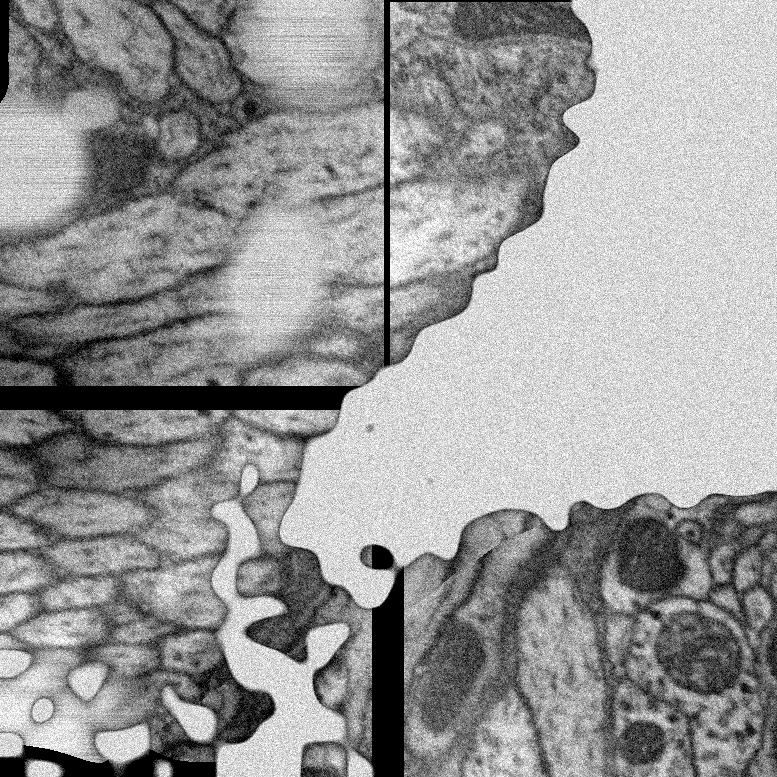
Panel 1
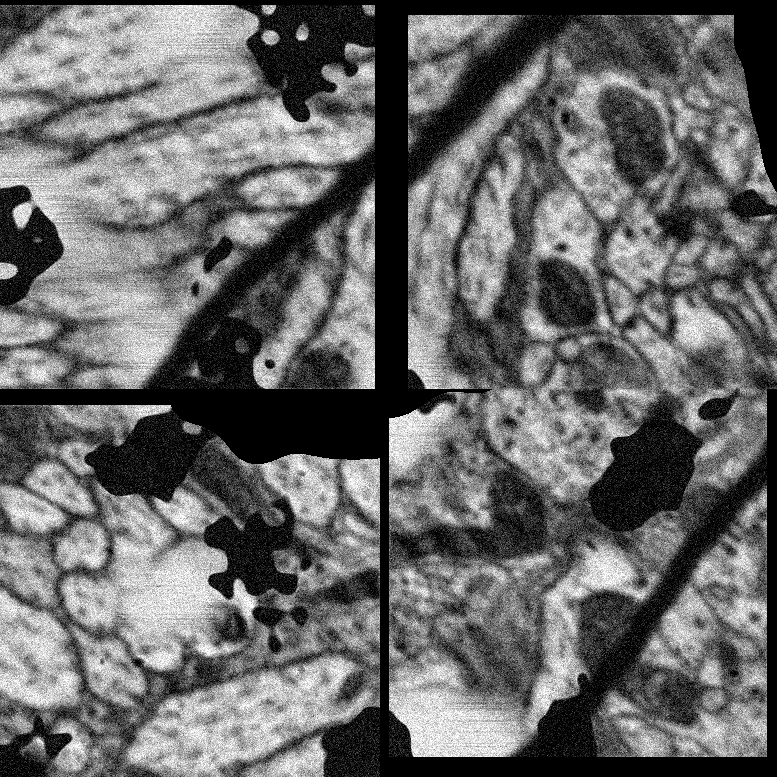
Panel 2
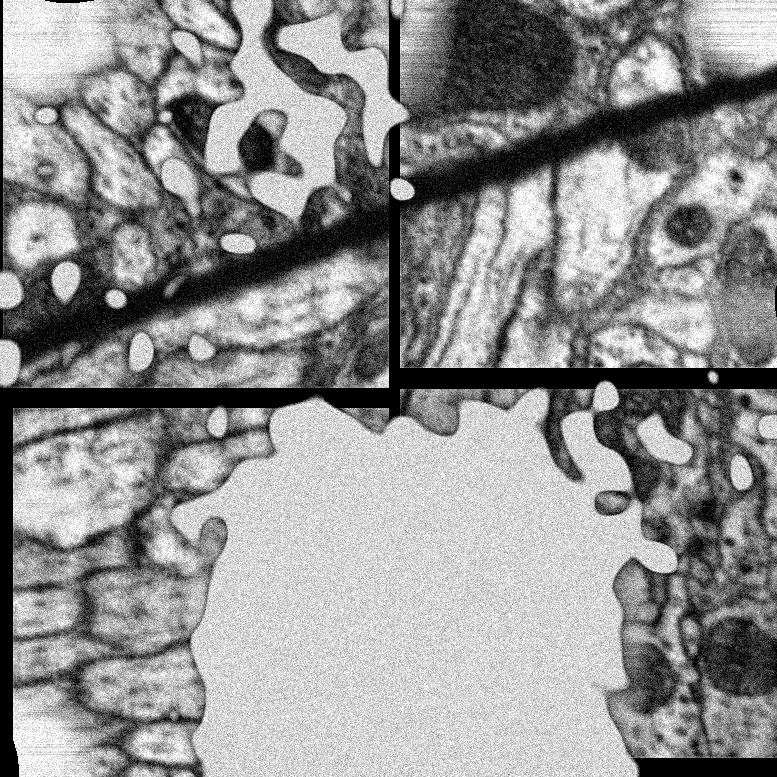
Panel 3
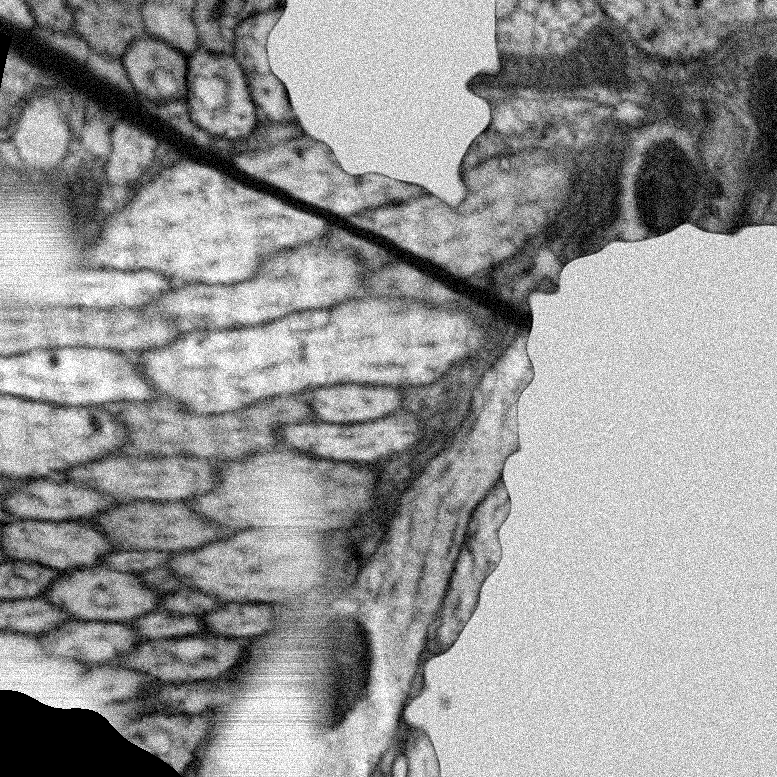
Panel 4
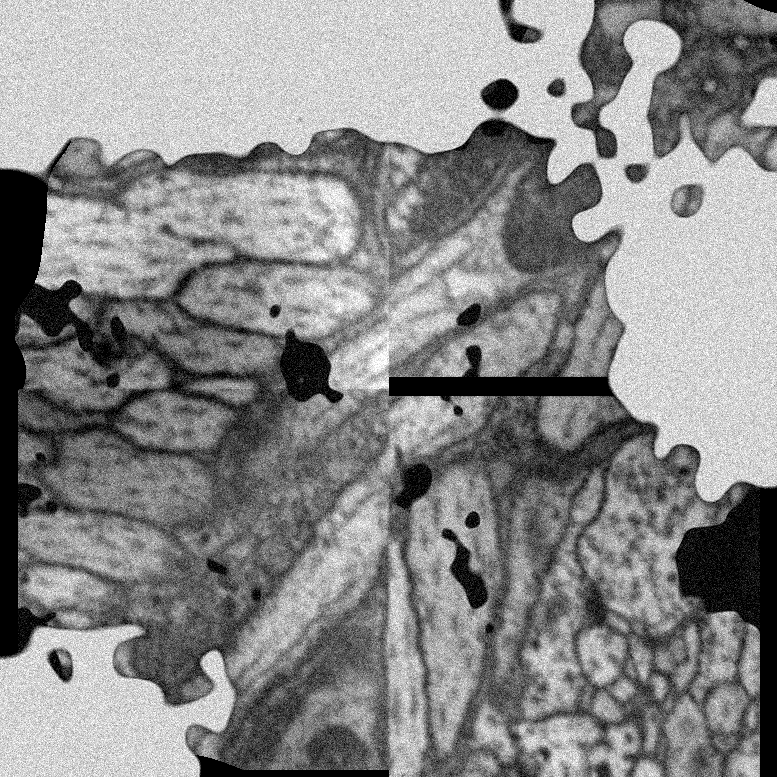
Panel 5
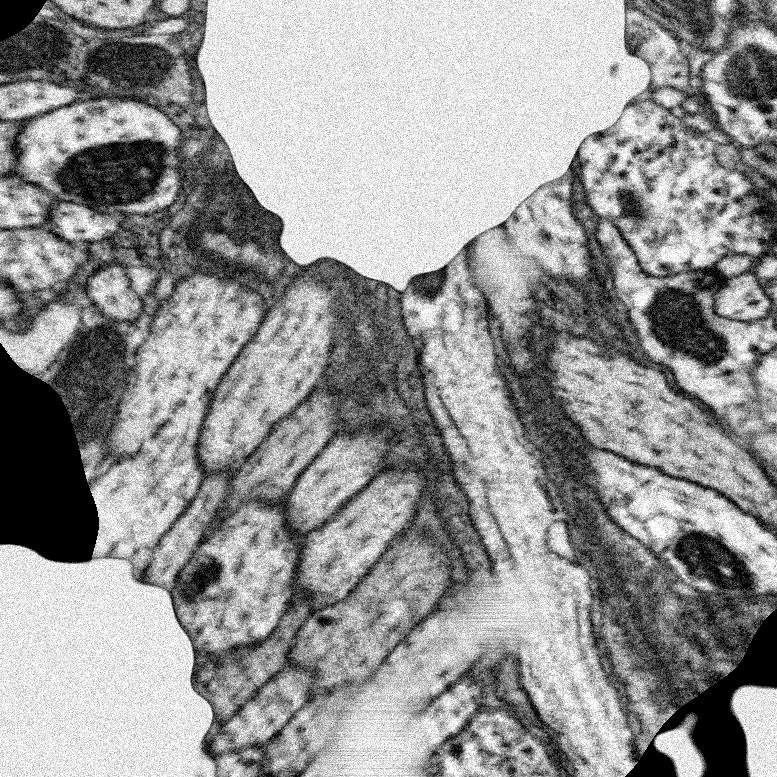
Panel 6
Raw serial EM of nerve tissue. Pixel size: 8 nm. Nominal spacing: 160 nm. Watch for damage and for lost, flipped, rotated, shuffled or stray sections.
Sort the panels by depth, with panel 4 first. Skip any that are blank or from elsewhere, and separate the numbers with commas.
4, 2, 1, 3, 6, 5

